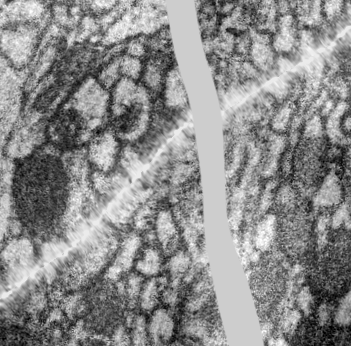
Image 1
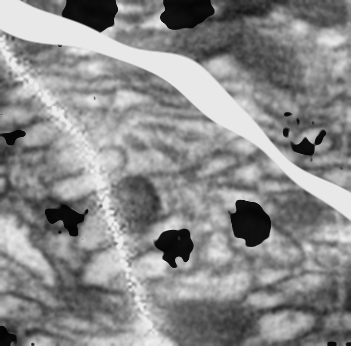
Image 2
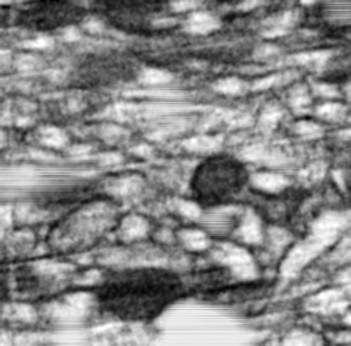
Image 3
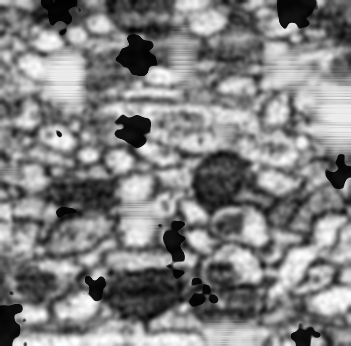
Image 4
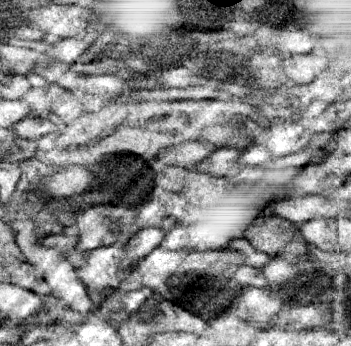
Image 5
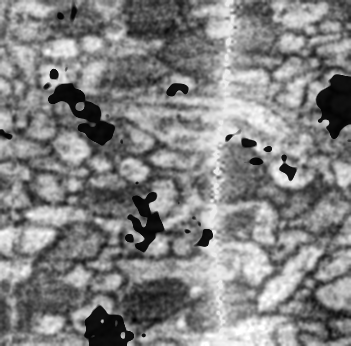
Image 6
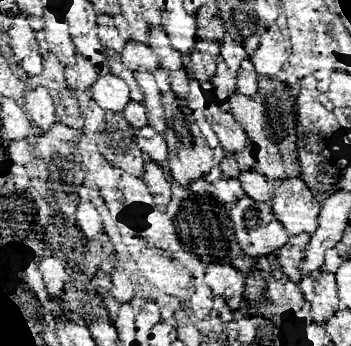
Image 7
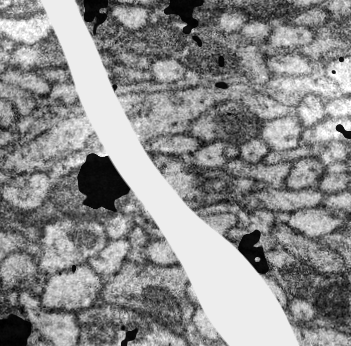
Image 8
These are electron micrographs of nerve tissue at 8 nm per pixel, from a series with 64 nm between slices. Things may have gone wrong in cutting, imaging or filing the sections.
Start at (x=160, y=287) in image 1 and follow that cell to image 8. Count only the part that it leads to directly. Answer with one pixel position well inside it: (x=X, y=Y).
(x=253, y=151)

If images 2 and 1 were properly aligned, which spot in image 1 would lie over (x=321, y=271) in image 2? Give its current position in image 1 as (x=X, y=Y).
(x=45, y=307)

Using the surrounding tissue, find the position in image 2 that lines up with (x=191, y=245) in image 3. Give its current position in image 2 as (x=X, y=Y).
(x=152, y=271)

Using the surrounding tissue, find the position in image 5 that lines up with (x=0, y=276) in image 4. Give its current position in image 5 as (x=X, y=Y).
(x=350, y=276)

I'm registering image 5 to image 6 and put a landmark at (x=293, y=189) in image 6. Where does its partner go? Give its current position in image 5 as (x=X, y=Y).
(x=57, y=196)

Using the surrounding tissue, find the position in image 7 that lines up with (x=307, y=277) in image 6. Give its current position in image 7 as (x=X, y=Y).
(x=326, y=255)

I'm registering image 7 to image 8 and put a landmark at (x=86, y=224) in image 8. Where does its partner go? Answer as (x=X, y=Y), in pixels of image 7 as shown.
(x=239, y=225)

